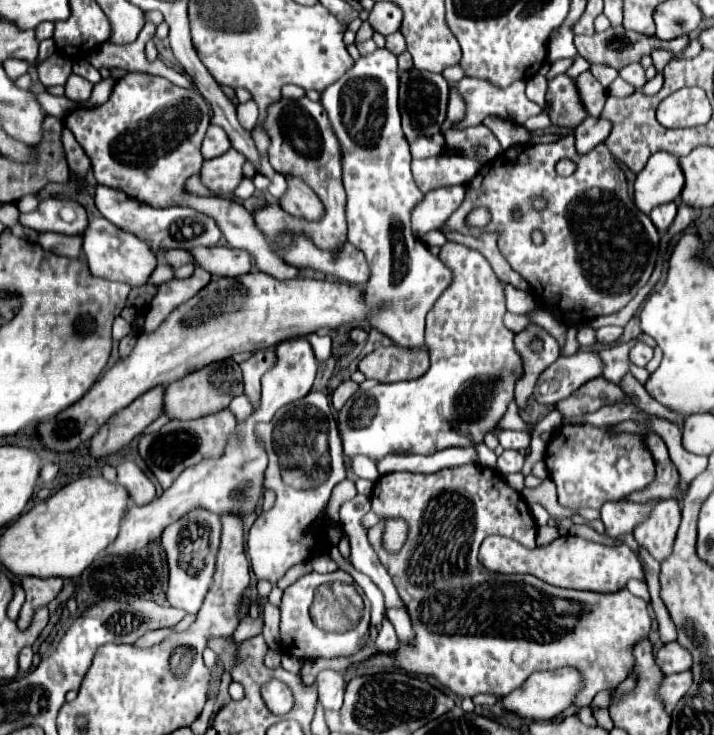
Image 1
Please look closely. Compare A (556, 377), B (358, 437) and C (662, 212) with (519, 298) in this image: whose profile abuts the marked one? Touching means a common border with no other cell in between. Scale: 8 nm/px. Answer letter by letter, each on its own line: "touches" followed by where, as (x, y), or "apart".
A: apart
B: touches (504, 296)
C: apart

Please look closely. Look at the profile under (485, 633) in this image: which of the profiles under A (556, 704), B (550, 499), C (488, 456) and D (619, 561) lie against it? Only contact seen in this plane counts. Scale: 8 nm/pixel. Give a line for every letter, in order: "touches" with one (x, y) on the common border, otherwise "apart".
A: touches (552, 670)
B: touches (524, 499)
C: touches (487, 467)
D: touches (530, 574)

